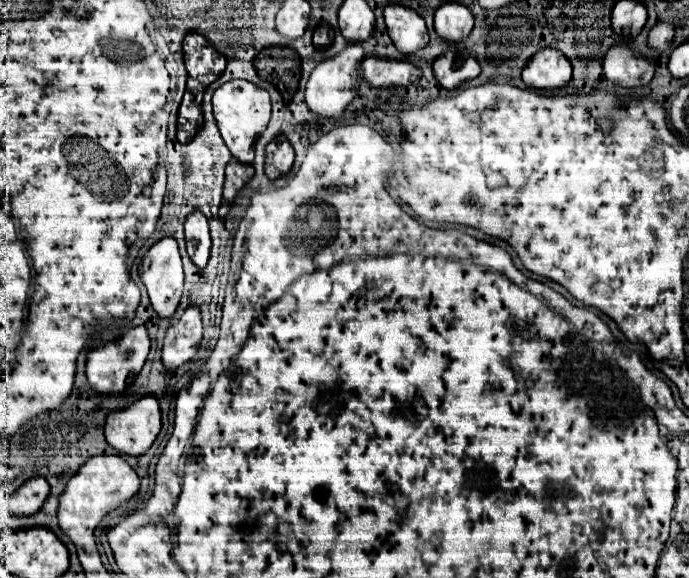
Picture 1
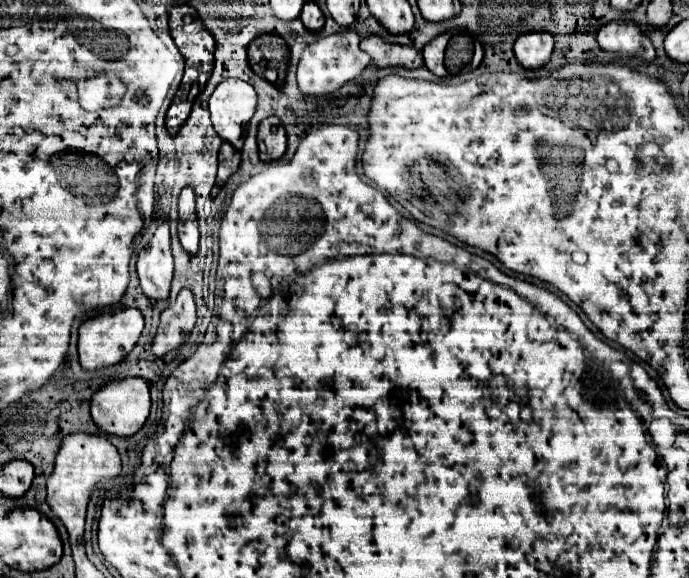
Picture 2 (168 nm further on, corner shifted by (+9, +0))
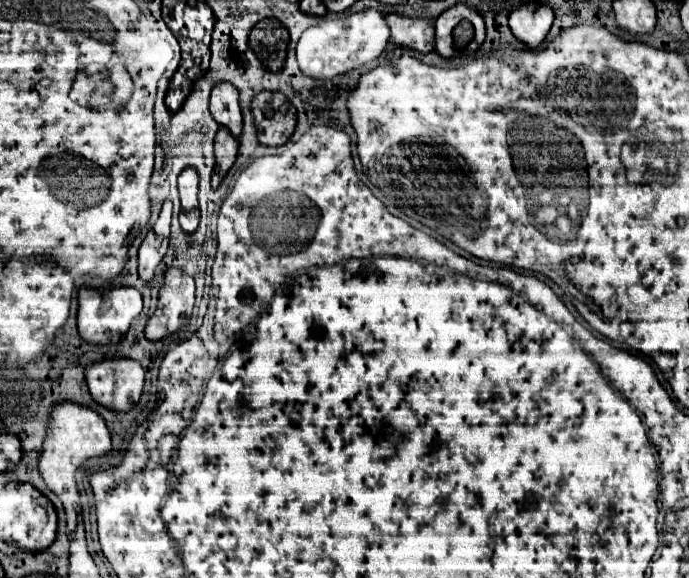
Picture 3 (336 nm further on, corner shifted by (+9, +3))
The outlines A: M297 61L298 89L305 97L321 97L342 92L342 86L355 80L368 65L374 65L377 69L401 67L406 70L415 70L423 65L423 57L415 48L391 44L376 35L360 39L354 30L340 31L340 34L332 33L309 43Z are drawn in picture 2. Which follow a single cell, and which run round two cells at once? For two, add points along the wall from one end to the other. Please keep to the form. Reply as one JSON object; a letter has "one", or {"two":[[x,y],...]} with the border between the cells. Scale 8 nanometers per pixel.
{"A":{"two":[[361,39],[358,46],[367,54],[371,64]]}}

